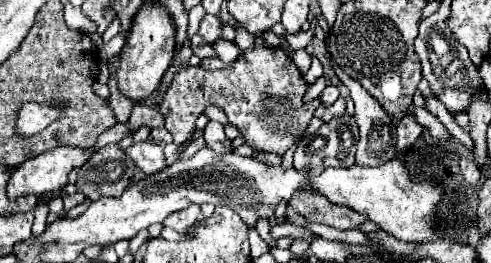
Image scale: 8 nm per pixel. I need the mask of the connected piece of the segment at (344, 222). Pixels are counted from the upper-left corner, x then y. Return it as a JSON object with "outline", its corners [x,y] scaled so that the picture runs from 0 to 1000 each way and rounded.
{"outline":[[[619,738],[619,753],[599,753],[587,768],[587,783],[615,814],[627,844],[664,852],[688,875],[729,867],[737,844],[745,844],[737,814],[725,814],[709,783],[684,783],[668,768],[668,753],[652,753],[652,738]]]}

